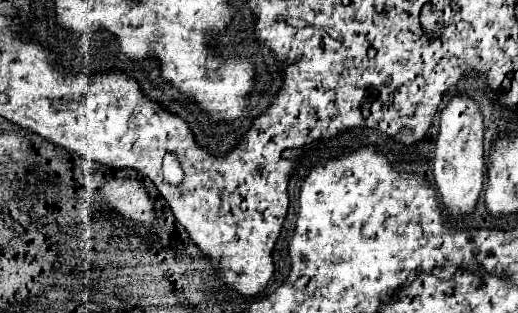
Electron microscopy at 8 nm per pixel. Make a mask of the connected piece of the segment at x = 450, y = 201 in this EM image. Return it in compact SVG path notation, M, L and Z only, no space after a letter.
M455 96L441 112L439 134L435 140L435 186L441 194L443 204L449 208L453 220L461 220L469 214L479 198L483 176L485 176L485 158L483 158L483 116L481 108L473 98Z

